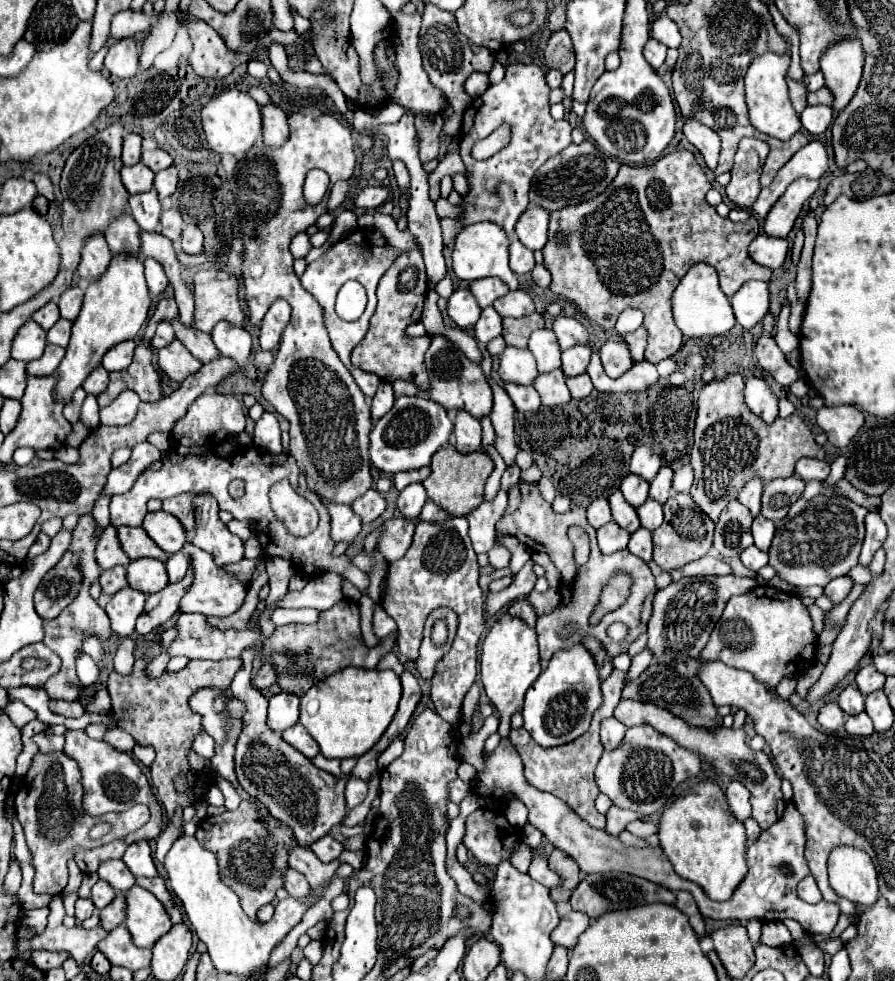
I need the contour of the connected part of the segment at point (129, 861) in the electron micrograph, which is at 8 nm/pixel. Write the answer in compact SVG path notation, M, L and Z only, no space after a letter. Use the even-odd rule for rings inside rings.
M141 840L141 842L135 842L127 848L125 856L123 856L123 862L127 864L127 868L131 870L133 876L145 876L145 878L153 878L157 876L157 868L151 860L151 850L149 850L149 844L147 840Z

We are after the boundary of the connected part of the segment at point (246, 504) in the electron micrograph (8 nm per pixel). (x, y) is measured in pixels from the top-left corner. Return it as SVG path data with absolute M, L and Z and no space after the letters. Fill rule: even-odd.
M177 444L172 446L163 455L163 466L159 471L143 470L133 488L125 494L113 496L109 505L111 524L117 526L139 527L142 525L145 514L147 514L147 502L151 498L171 498L177 494L211 494L217 502L221 510L231 512L237 520L251 520L255 524L255 532L259 536L259 542L263 546L263 554L267 558L287 558L293 562L295 570L305 572L305 574L313 574L319 570L333 570L339 572L340 575L351 581L362 594L365 593L369 580L365 573L361 572L357 567L351 566L347 556L339 556L333 558L333 540L329 538L329 516L327 516L327 508L323 506L323 502L319 500L317 494L309 494L311 496L311 504L315 504L317 512L319 512L319 528L311 534L311 536L291 536L291 532L287 532L283 528L283 522L275 516L275 512L271 510L271 502L269 502L269 488L271 484L287 478L287 480L297 480L299 476L299 468L295 464L295 460L287 454L267 454L261 452L257 448L239 448L237 454L229 456L229 458L219 458L213 454L211 448L207 446L185 447ZM233 478L239 478L245 482L247 486L247 498L239 498L233 500L227 492L227 486Z

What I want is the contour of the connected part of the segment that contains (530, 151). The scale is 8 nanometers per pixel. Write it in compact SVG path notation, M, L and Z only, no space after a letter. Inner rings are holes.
M515 62L507 68L505 78L499 84L489 86L465 110L461 126L461 158L467 168L470 190L461 202L461 206L465 206L466 214L455 218L455 222L459 222L461 228L473 222L489 221L499 224L509 236L515 234L515 224L529 204L529 186L533 174L551 156L559 154L563 148L571 144L573 126L569 122L557 122L551 118L549 92L551 90L545 84L539 66ZM503 122L511 124L511 144L495 156L491 156L489 160L475 160L471 156L473 144L489 136L495 130L495 126L501 126Z

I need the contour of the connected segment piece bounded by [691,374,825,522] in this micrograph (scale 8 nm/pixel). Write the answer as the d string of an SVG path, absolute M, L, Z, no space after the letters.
M741 374L711 380L703 386L697 402L695 444L691 452L695 480L691 496L713 522L719 520L723 508L737 498L739 488L753 476L763 482L787 478L793 476L799 458L825 458L825 450L815 444L815 438L801 416L793 414L789 418L777 418L771 424L759 420L743 400L743 384L745 380Z

